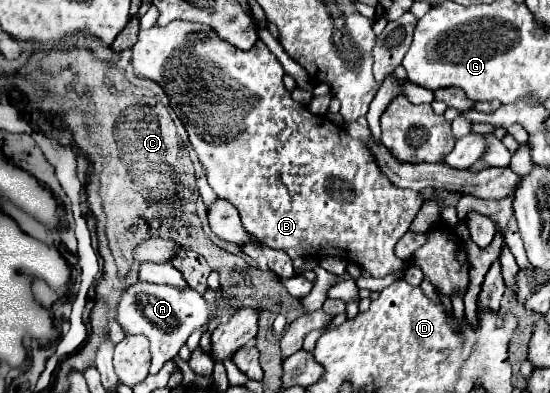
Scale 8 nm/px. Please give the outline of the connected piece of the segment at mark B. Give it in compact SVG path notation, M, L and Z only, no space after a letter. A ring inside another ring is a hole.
M175 20L167 26L155 26L155 28L149 28L149 30L141 30L139 40L133 46L131 62L133 62L133 68L135 68L137 76L159 82L161 88L167 92L167 96L171 100L171 108L175 110L179 120L185 124L187 134L189 134L189 142L193 144L193 148L195 148L195 152L197 152L197 156L199 156L199 160L205 168L209 186L215 190L215 194L219 198L227 198L227 202L231 202L239 210L243 228L253 238L261 240L269 248L287 252L291 258L299 258L299 256L315 256L315 258L339 256L343 260L359 264L363 270L367 270L375 278L383 278L383 276L389 276L389 274L403 274L405 262L395 256L393 246L409 230L415 214L419 212L419 208L423 204L419 200L419 194L415 190L401 190L401 188L393 186L391 182L387 182L387 176L383 176L379 172L373 156L369 154L369 150L363 146L361 140L351 138L343 126L337 126L327 116L311 114L305 104L295 102L291 98L291 92L283 86L283 74L285 74L283 66L279 64L279 60L269 52L269 48L261 40L257 40L251 50L237 50L229 42L223 42L209 26L193 24L193 22L185 22L185 20Z

